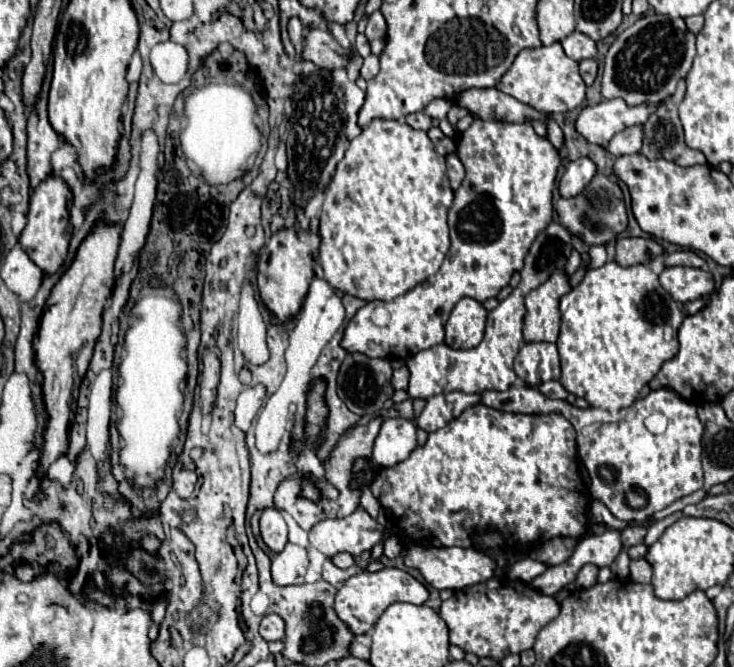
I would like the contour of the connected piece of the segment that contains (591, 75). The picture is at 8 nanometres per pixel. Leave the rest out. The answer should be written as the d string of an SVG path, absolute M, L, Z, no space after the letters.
M593 58L581 60L581 62L579 62L579 72L581 72L585 84L591 86L591 84L595 82L595 76L597 76L597 62L595 62Z

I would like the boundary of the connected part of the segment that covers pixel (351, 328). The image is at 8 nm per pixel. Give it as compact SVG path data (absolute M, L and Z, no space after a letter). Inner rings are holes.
M475 118L473 124L457 136L457 156L463 162L467 174L459 190L455 192L453 206L449 208L449 230L451 230L451 248L439 272L425 282L417 284L407 294L395 298L393 302L367 302L355 318L347 324L341 346L347 352L361 352L371 358L401 358L407 360L417 352L431 348L435 344L443 344L445 332L443 326L447 322L447 314L461 298L473 298L477 302L485 302L487 298L495 298L501 288L505 288L513 276L513 272L521 272L523 258L537 238L537 234L549 226L553 220L553 204L551 194L557 178L557 168L561 158L557 150L551 146L547 138L539 138L531 124L509 124L509 122L485 122ZM377 306L385 306L391 314L391 322L387 326L375 326L371 322L371 312Z

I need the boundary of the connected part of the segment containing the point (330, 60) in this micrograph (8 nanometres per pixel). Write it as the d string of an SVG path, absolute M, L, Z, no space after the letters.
M311 28L303 38L303 60L311 60L317 66L325 68L341 68L347 64L347 50L337 44L331 32L321 28Z

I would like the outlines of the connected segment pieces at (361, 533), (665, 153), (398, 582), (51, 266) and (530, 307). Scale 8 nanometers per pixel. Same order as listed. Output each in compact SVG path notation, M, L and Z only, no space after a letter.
M357 508L353 514L341 520L323 520L309 530L309 542L313 548L323 552L327 558L337 556L339 552L349 552L351 556L361 556L365 550L371 550L383 536L383 526L375 522L363 508Z
M683 80L679 90L665 100L643 124L643 146L639 154L645 158L667 158L679 166L705 164L705 156L697 150L691 150L683 140L683 126L677 114L677 106L683 100Z
M383 568L379 572L359 572L355 576L351 576L339 590L335 596L335 612L337 616L347 624L347 628L355 634L367 634L375 622L379 620L379 616L385 612L385 608L393 602L411 602L411 604L423 604L429 598L427 588L415 580L411 574L399 570L399 568Z
M53 174L49 178L45 178L33 190L31 200L29 200L27 226L23 228L23 232L19 236L19 244L27 252L27 256L33 260L33 264L39 266L39 270L45 276L55 274L65 264L65 258L69 252L69 240L71 240L71 232L69 232L71 202L69 200L71 200L71 192L69 192L67 184Z
M555 272L545 284L529 292L525 298L525 320L523 320L523 340L525 342L557 342L561 312L559 298L567 294L569 280L563 272Z

